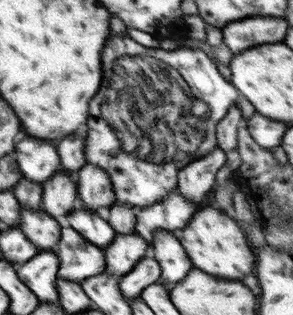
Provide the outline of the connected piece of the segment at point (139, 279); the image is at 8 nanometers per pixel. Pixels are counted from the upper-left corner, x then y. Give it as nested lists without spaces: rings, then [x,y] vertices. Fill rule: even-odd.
[[[155,256],[145,257],[122,279],[121,289],[129,299],[141,298],[147,287],[161,281],[163,272],[164,269]]]

